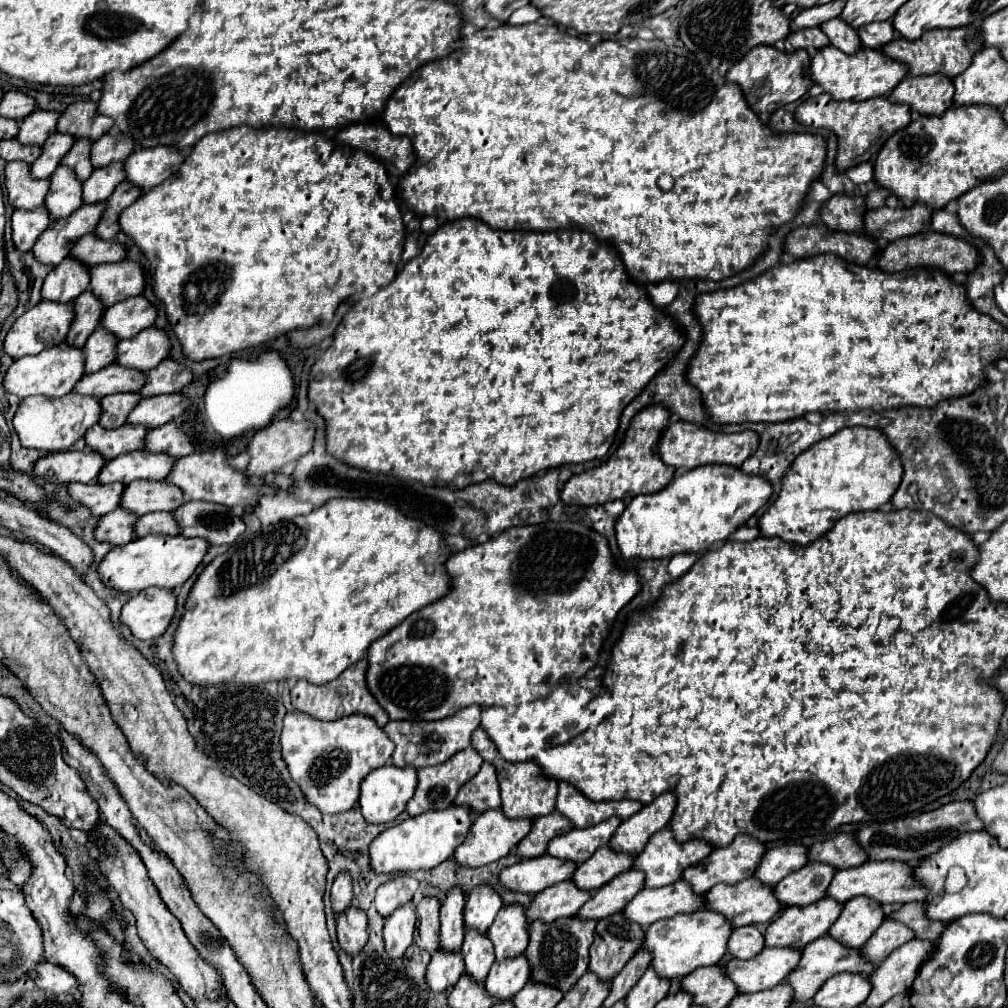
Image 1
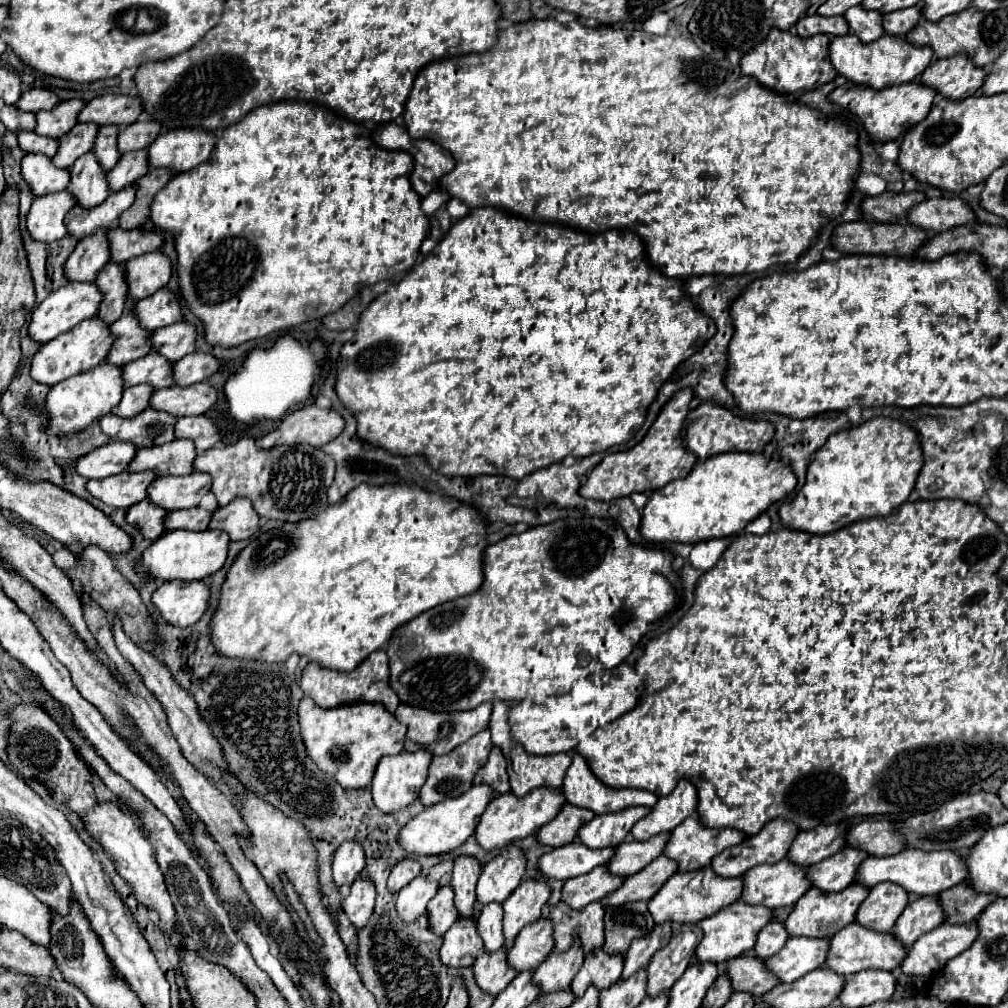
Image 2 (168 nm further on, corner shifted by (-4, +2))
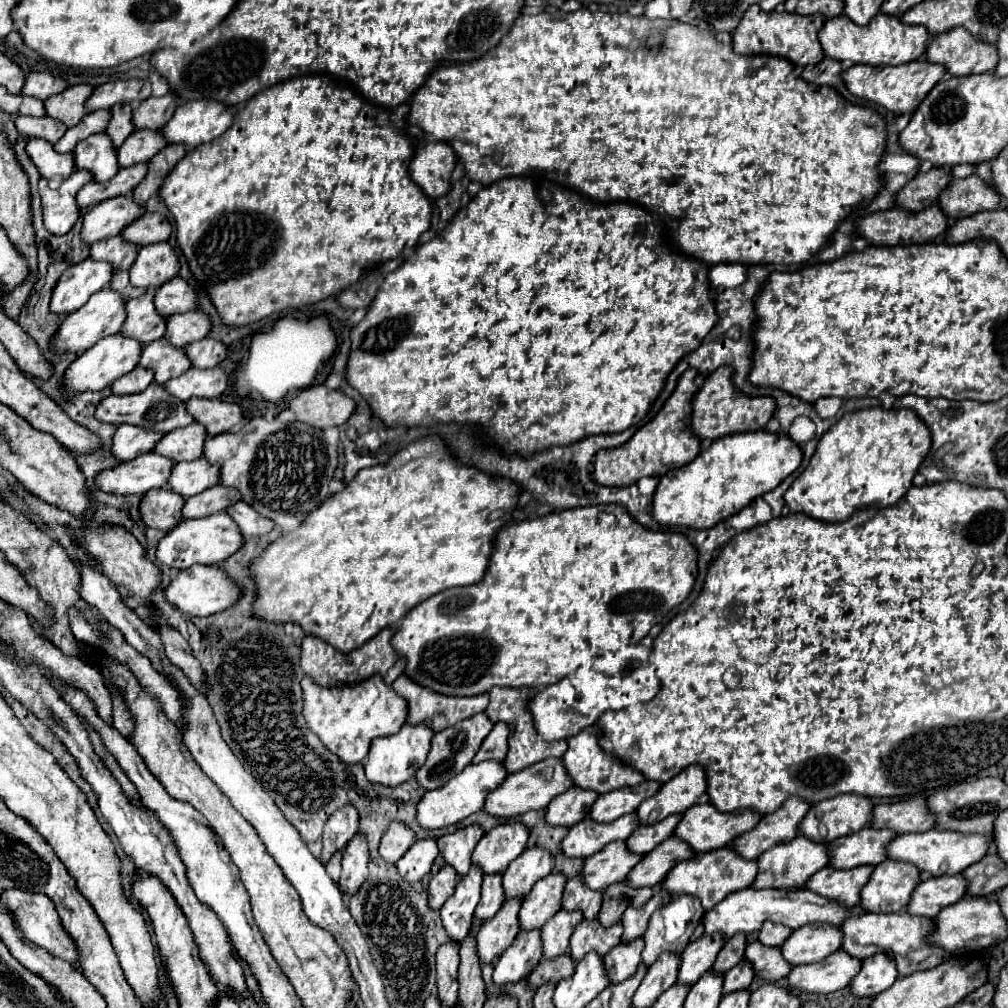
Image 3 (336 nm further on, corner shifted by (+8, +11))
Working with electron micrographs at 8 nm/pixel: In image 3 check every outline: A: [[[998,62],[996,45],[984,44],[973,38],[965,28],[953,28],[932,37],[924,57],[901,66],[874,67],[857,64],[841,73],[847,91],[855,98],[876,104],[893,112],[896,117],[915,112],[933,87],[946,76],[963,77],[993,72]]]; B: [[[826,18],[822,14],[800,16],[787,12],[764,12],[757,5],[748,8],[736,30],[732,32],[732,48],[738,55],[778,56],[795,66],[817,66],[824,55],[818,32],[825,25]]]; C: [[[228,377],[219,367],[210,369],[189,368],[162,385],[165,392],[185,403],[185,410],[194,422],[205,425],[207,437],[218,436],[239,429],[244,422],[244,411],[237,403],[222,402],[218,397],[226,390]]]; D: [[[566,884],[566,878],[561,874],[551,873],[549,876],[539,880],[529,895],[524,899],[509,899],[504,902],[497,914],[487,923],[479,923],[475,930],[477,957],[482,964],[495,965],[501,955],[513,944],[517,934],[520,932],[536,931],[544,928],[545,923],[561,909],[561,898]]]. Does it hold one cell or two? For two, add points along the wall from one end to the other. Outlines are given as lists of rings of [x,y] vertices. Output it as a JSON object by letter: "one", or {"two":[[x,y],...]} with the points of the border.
{"A":{"two":[[923,57],[931,63],[939,63],[947,75]]},"B":"one","C":{"two":[[218,398],[192,396],[184,402]]},"D":{"two":[[522,899],[517,912],[517,922],[520,930]]}}

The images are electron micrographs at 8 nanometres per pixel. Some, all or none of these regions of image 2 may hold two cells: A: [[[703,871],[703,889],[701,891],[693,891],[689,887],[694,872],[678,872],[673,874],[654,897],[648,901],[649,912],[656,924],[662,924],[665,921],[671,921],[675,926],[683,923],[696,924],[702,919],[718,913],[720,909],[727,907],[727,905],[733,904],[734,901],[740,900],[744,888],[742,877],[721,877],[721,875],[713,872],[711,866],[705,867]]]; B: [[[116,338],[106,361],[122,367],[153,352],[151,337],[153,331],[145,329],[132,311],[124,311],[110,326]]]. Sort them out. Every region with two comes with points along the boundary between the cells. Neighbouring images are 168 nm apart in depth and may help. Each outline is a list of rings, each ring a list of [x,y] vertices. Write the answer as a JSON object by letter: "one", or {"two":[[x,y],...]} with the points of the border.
{"A":"one","B":"one"}

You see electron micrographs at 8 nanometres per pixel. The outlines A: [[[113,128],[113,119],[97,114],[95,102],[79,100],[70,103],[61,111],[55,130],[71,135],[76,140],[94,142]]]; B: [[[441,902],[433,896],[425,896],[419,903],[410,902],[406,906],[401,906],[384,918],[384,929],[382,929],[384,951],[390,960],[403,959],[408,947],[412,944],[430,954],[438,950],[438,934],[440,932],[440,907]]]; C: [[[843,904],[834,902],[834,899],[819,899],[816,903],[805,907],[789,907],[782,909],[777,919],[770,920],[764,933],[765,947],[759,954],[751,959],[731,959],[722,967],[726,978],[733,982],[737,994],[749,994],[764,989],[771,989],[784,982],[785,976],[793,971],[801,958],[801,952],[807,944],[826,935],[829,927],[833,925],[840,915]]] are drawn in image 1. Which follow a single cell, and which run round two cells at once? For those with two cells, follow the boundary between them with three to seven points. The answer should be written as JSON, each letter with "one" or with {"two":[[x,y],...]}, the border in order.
{"A":"one","B":{"two":[[416,905],[415,916],[417,922],[415,924],[414,943]]},"C":{"two":[[765,947],[785,946],[790,949],[799,950]]}}

